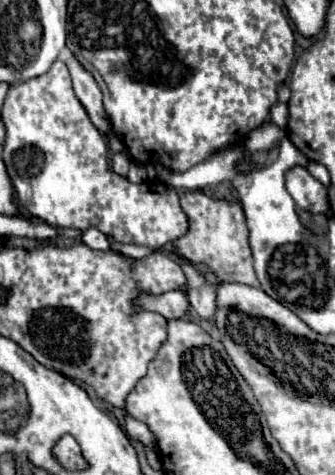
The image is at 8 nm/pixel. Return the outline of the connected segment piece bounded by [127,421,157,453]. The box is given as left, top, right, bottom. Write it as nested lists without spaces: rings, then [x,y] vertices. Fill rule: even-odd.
[[[133,421],[133,423],[127,423],[127,433],[129,437],[133,439],[139,439],[141,443],[145,443],[149,449],[153,449],[157,453],[157,441],[155,441],[155,435],[151,433],[151,429],[141,423],[141,421]]]

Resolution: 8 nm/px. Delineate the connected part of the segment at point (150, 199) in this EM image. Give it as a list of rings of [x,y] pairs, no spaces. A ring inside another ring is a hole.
[[[55,61],[43,77],[11,85],[1,109],[1,119],[5,125],[3,163],[13,183],[17,201],[29,215],[39,217],[53,227],[73,227],[81,231],[97,227],[105,235],[113,235],[119,243],[131,245],[163,247],[189,233],[189,219],[179,205],[175,189],[163,185],[161,181],[135,185],[107,169],[107,143],[77,99],[63,61]]]

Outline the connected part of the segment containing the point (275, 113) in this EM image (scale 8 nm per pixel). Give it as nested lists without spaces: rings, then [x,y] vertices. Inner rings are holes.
[[[277,103],[275,109],[271,109],[271,121],[279,129],[285,129],[287,127],[287,117],[289,117],[289,111],[287,111],[287,105],[285,103]]]

